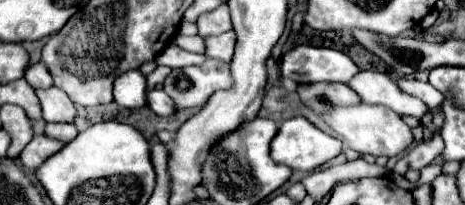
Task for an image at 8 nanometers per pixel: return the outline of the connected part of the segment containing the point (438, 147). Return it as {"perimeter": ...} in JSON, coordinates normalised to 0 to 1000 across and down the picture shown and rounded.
{"perimeter":[[[931,649],[927,683],[901,693],[888,712],[854,800],[849,800],[849,839],[854,849],[871,849],[880,820],[888,829],[905,829],[918,800],[927,800],[935,771],[948,761],[948,732],[955,727],[955,693],[946,649]]]}

